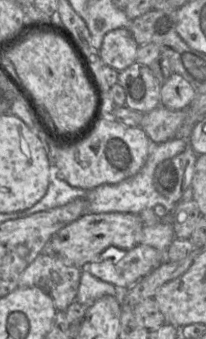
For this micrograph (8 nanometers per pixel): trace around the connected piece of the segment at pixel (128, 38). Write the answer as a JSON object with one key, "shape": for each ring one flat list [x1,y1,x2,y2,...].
{"shape":[[117,28,104,35,99,57,104,65,120,72,136,62,138,47,127,28]]}

